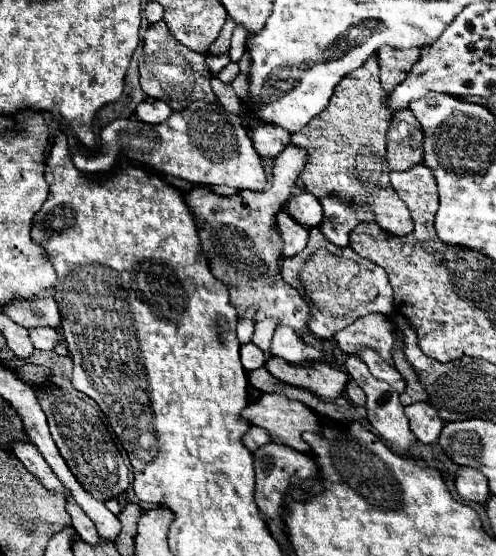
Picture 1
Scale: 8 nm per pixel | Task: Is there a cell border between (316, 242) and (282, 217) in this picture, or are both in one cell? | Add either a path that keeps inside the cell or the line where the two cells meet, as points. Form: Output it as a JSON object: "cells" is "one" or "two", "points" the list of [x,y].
{"cells":"two","points":[[297,255],[300,254],[307,247],[307,242],[309,239],[308,229]]}

